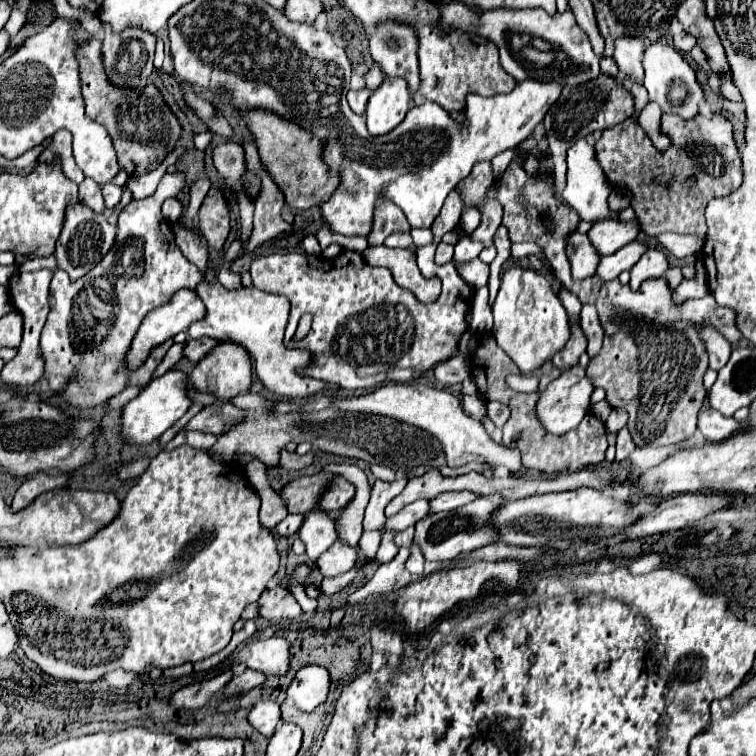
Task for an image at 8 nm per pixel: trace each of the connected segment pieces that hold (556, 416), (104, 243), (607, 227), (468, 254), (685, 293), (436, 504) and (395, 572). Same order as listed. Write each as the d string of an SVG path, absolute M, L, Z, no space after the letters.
M576 365L576 369L564 371L558 379L554 379L544 393L540 393L540 399L536 403L536 417L548 429L548 433L554 435L564 435L572 429L576 429L584 416L587 414L588 407L591 406L590 393L594 385L586 377L584 369Z
M76 203L76 205L68 207L64 229L56 243L54 257L58 261L58 267L68 273L70 281L76 281L76 279L84 277L92 267L96 267L104 259L104 255L110 251L114 241L116 241L116 225L108 223L106 215L92 211L90 207L86 207L82 203Z
M618 219L598 221L588 231L588 239L598 249L598 255L612 255L620 247L632 243L638 235L640 227L636 223L624 223Z
M462 239L456 243L456 251L454 251L454 257L452 257L452 263L454 265L460 265L460 263L468 263L472 259L478 257L478 253L482 251L484 247L472 239Z
M702 259L696 263L696 277L694 279L684 279L676 289L674 289L674 301L682 303L692 297L702 297L708 295L708 285L706 285L706 271Z
M458 491L458 493L442 493L436 499L432 499L432 511L430 513L438 513L438 511L452 511L458 509L466 503L470 503L472 499L476 499L476 493L468 493L468 491Z
M400 549L400 553L390 563L384 563L378 567L374 577L364 587L360 587L352 595L348 595L346 605L356 605L370 597L378 597L378 595L392 591L398 581L398 575L404 571L404 563L408 557L410 557L410 549Z

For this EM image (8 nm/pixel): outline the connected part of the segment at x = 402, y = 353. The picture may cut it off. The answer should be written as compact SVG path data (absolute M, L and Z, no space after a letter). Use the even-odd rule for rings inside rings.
M454 189L432 223L434 243L418 249L422 275L438 275L442 279L442 293L430 305L420 303L412 291L396 285L390 269L370 267L356 251L344 251L336 259L276 253L252 263L254 287L288 297L292 309L285 341L290 347L312 351L312 365L306 369L310 377L336 383L344 389L374 389L386 381L410 383L458 351L458 341L468 329L466 315L474 305L474 287L458 275L452 263L436 265L434 251L442 235L458 223L462 211L462 193ZM304 313L312 315L312 329L304 339L294 339Z

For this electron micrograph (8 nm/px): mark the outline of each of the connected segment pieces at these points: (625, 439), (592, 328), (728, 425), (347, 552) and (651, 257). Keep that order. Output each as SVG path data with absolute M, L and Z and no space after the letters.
M626 427L620 429L618 431L618 441L616 441L616 461L624 461L634 451L634 447L636 445L634 445L628 429Z
M584 305L582 307L582 313L580 313L580 327L588 339L588 355L594 357L598 351L600 351L600 345L602 345L602 339L604 339L604 331L600 327L600 321L598 321L598 313L596 313L596 307L592 305Z
M702 409L698 415L698 429L702 431L702 435L708 441L722 441L726 437L730 437L732 433L736 433L740 429L740 425L744 427L744 421L734 421L732 417L720 417L718 411L714 409Z
M338 539L324 555L316 559L316 567L322 571L324 577L338 577L346 573L354 565L354 561L356 561L354 549L346 541Z
M648 249L640 261L630 269L629 286L636 291L643 281L662 277L668 269L668 259L660 249Z

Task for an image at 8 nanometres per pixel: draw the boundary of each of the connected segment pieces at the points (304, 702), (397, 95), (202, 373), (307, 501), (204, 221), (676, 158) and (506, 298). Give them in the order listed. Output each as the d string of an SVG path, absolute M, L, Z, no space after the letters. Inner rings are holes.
M306 665L296 673L296 679L287 689L287 697L292 698L298 709L314 711L328 697L330 673L318 665Z
M388 77L370 97L366 123L372 135L384 135L396 129L410 109L410 91L404 79Z
M224 341L224 343L218 343L216 349L212 349L208 353L208 357L204 357L190 373L190 381L192 385L202 391L202 393L212 393L216 395L222 403L230 403L232 397L240 395L240 393L246 393L252 385L252 363L250 363L250 357L248 353L232 343L232 341Z
M326 471L310 477L298 477L286 483L278 491L278 495L286 503L288 513L308 513L310 509L316 507L316 501L324 491L324 487L330 483L330 479L332 479L332 473L326 473Z
M212 189L204 199L200 213L198 213L198 229L200 235L206 239L208 247L220 251L230 233L230 213L226 199L218 197L218 189Z
M664 113L662 129L672 137L672 147L668 151L658 151L642 127L632 119L622 121L620 125L606 129L602 139L596 141L596 157L612 187L620 185L620 189L630 189L632 209L636 211L646 235L656 237L658 233L672 231L704 239L704 209L708 201L734 193L744 179L742 159L732 135L732 123L722 115L714 115L712 119L696 115L686 121L678 115L674 117ZM688 175L696 177L696 185L692 189L684 185Z
M512 267L504 273L500 291L494 301L492 335L496 337L498 345L510 355L510 359L518 365L520 373L536 371L544 361L552 359L568 343L568 337L570 337L568 315L560 299L554 295L546 275L536 273L532 269L520 269L520 267ZM522 291L530 291L534 297L534 307L530 313L524 313L518 307L518 297Z

